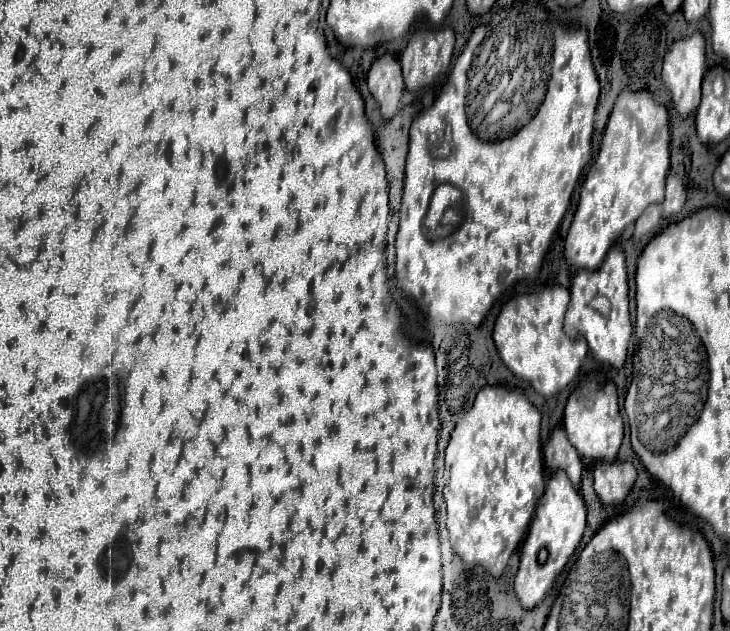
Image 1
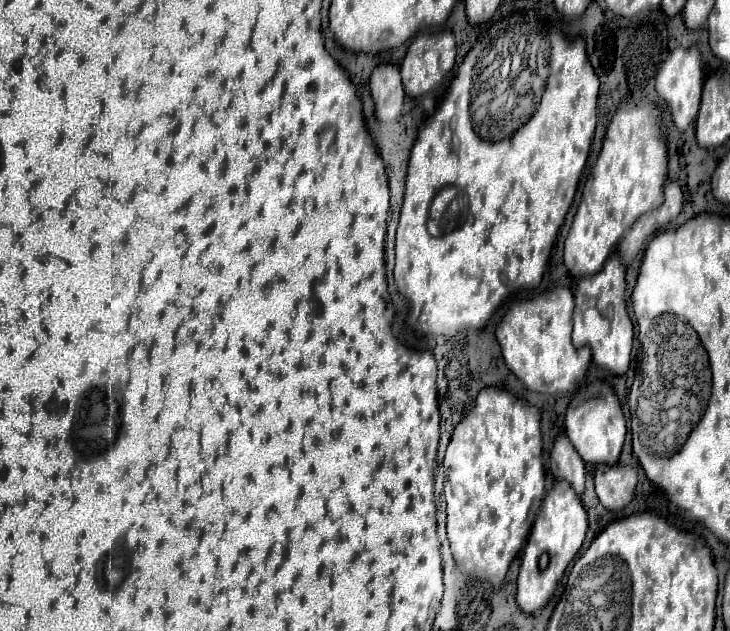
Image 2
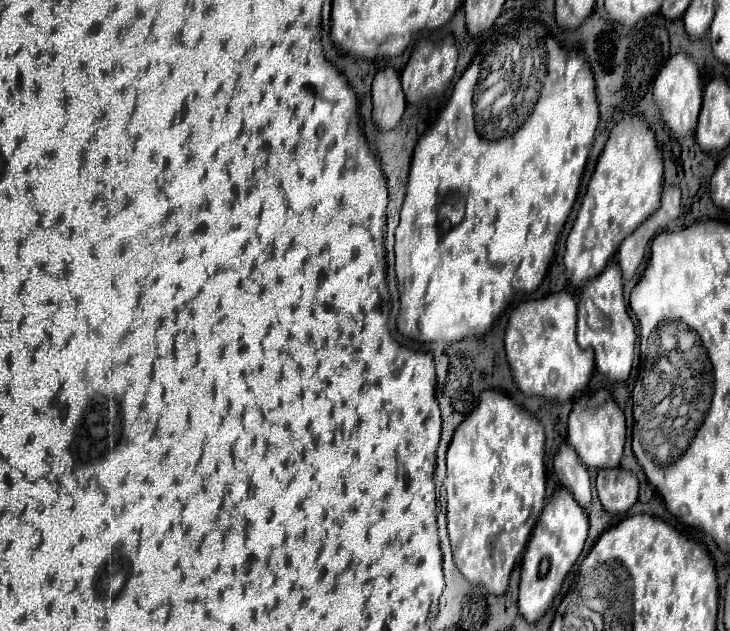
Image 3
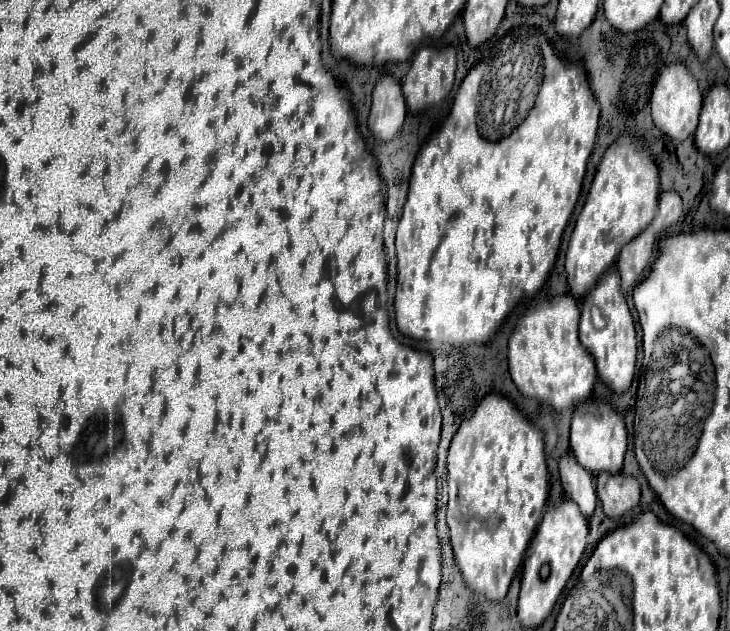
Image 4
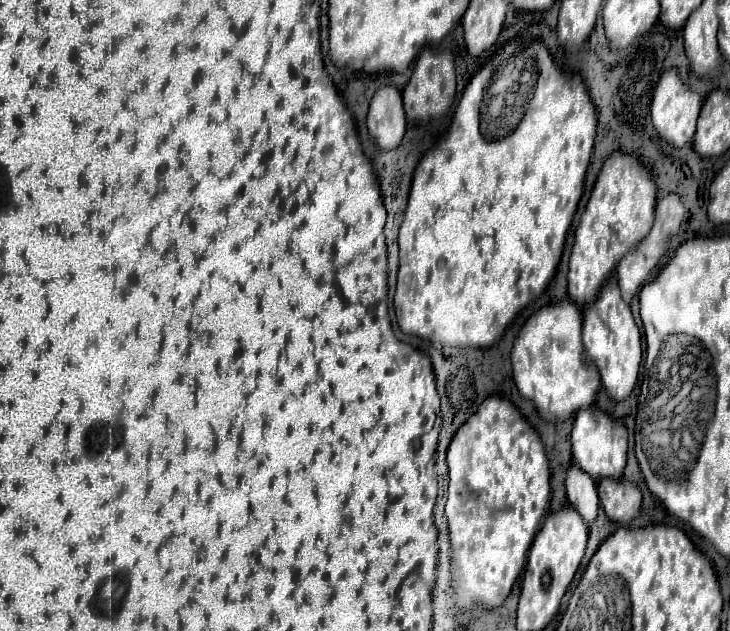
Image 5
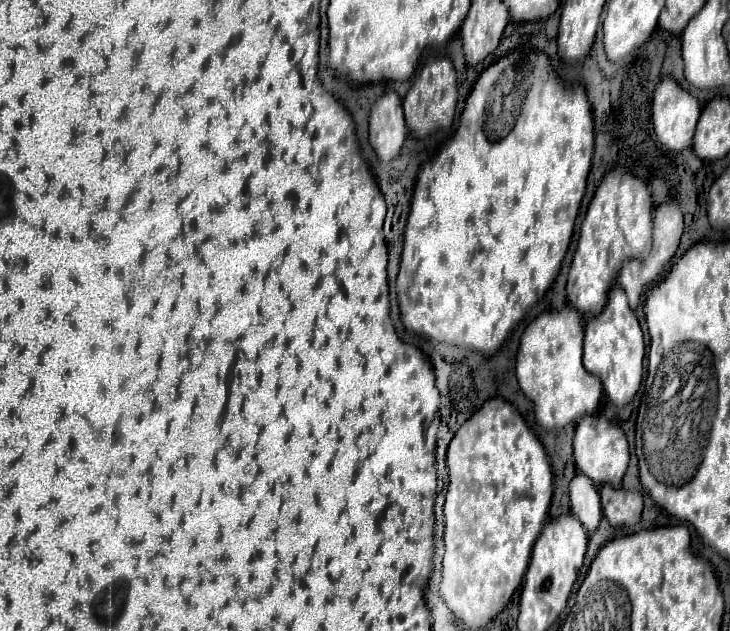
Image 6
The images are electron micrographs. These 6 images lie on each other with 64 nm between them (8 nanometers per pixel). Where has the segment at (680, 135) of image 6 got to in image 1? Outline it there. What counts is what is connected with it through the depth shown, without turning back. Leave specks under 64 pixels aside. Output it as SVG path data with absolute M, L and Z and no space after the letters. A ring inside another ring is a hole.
M694 32L692 36L674 42L672 48L668 50L668 56L664 56L662 80L682 118L694 112L700 104L700 84L702 84L704 72L706 72L706 40L702 32Z

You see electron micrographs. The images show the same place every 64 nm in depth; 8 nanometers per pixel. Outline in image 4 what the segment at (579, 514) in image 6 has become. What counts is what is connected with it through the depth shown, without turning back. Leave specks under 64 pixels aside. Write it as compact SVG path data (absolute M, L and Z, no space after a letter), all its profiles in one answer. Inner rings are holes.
M572 452L560 458L558 470L560 470L560 482L564 486L564 494L580 506L584 516L592 516L596 508L596 490L594 490L592 474L580 468L580 464L576 464Z

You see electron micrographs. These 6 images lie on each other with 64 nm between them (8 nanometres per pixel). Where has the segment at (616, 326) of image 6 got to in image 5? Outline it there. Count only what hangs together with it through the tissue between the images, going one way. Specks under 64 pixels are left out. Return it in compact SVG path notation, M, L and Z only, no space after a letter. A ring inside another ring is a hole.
M610 278L608 284L600 288L600 296L596 298L596 304L588 304L588 308L584 308L582 342L586 356L598 366L602 384L610 394L610 398L624 400L626 396L630 396L638 378L642 348L640 348L640 332L634 324L630 306L620 296L616 278Z

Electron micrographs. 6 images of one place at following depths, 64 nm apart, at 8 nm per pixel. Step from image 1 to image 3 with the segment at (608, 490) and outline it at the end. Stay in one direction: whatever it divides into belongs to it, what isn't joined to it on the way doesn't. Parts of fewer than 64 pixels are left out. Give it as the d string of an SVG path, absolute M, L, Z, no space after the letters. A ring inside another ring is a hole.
M600 468L596 490L606 512L622 514L638 500L638 478L630 470Z

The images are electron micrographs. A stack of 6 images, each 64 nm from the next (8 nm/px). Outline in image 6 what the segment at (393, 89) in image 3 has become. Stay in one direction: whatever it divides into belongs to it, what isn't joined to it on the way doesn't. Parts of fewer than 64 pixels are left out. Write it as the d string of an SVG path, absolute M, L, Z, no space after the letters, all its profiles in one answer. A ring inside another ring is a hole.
M388 90L372 104L370 144L378 158L388 162L400 152L406 134L408 128L402 114L402 98L394 90Z

